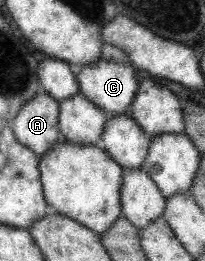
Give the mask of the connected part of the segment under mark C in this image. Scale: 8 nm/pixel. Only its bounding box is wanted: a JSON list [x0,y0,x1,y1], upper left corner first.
[76,59,136,116]

